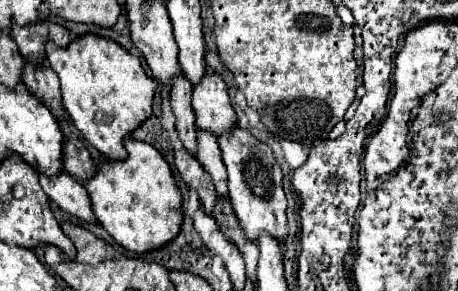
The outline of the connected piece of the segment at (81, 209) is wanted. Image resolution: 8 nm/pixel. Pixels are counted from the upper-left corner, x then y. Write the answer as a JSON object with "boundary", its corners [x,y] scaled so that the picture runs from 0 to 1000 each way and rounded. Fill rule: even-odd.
{"boundary":[[[129,598],[124,612],[98,612],[85,605],[85,625],[94,639],[94,660],[146,735],[181,756],[181,763],[207,763],[207,735],[199,722],[199,687],[190,674],[186,639],[177,639],[164,612],[151,598]]]}

